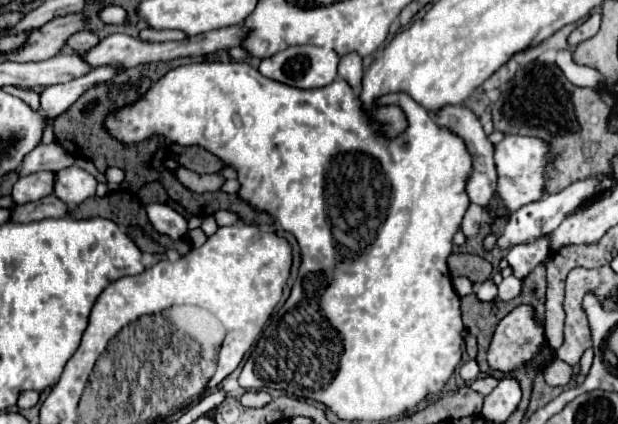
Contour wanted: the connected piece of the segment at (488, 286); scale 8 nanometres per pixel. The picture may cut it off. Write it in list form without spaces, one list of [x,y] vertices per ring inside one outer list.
[[[485,281],[481,285],[475,285],[475,295],[479,301],[493,301],[497,297],[497,287],[493,281]]]

